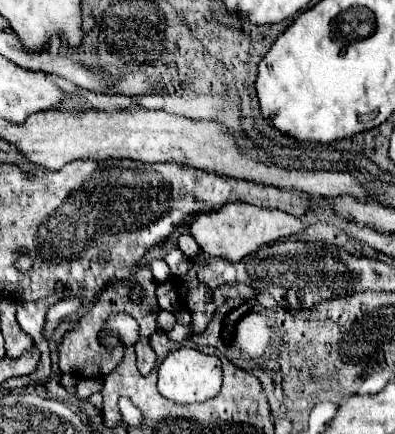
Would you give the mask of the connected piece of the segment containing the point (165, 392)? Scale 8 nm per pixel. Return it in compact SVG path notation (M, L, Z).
M181 347L171 351L159 365L159 393L175 403L199 403L215 397L221 389L221 361L217 355L205 355L197 349Z

